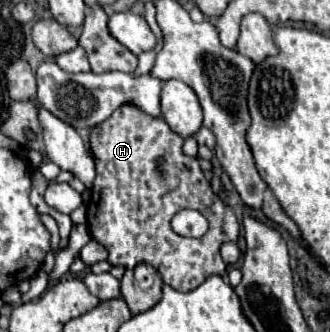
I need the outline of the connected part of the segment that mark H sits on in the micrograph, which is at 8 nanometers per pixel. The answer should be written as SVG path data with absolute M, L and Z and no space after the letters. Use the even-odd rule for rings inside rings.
M122 105L116 109L104 123L92 129L90 145L94 151L96 161L96 179L90 193L88 203L88 227L90 235L108 249L108 261L112 265L122 265L132 269L138 263L152 265L160 275L162 281L176 291L192 291L196 289L206 277L210 275L224 275L226 265L220 257L220 245L226 241L236 241L240 233L238 219L234 211L226 207L226 203L210 189L210 183L204 179L204 173L198 165L196 157L188 157L182 151L184 139L174 133L164 119L154 119L146 115L142 109L132 105ZM156 159L164 159L164 169L158 173ZM180 209L198 209L210 223L210 229L200 239L180 237L170 229L170 217L174 217Z

